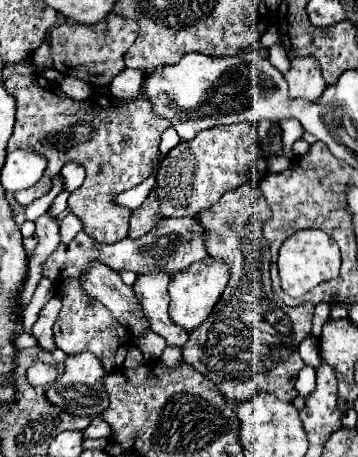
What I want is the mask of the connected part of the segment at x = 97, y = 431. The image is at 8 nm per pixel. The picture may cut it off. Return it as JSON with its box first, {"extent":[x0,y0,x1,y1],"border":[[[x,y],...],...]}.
{"extent":[83,415,112,439],"border":[[[92,415],[90,425],[83,431],[85,438],[97,439],[112,434],[110,426],[98,415]]]}

